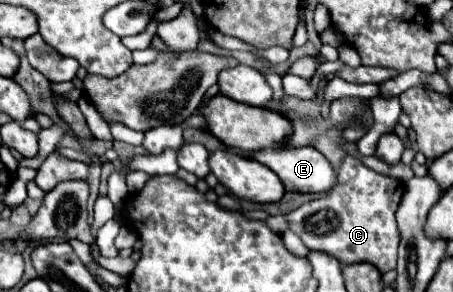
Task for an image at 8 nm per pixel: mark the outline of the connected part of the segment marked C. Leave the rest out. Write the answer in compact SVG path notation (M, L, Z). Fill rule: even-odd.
M348 155L338 169L338 187L288 213L288 229L292 229L308 249L334 255L342 267L352 263L372 263L386 273L396 267L400 233L394 213L402 193L404 185L400 181L380 175L368 169L360 159Z

